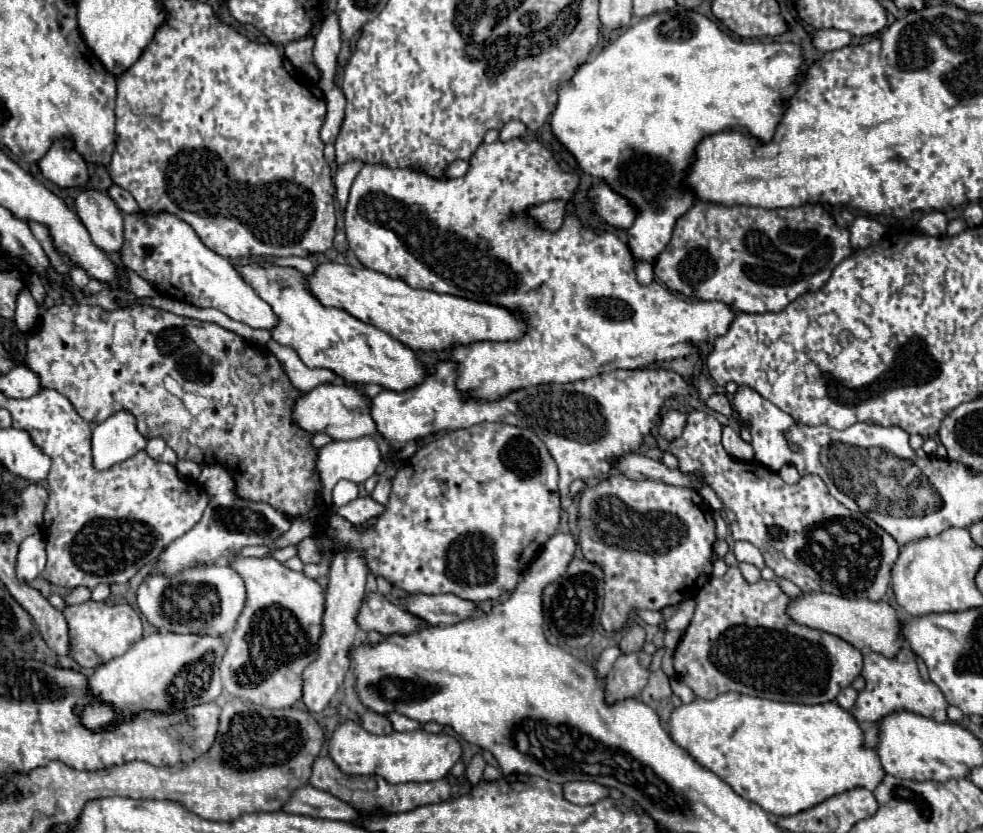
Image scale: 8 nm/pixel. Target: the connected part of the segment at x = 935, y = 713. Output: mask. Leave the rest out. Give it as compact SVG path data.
M904 646L900 650L900 654L892 660L882 654L866 654L862 676L866 680L866 686L864 686L864 690L858 692L858 700L856 700L854 708L850 710L858 722L880 722L884 716L896 714L896 712L912 712L912 714L920 714L924 718L932 718L936 722L948 720L946 718L946 708L948 708L946 698L942 696L942 692L936 684L924 682L920 678L916 662L914 662L914 654L908 646Z

